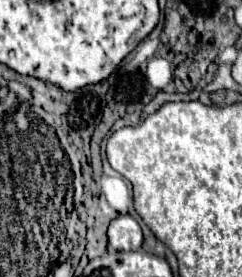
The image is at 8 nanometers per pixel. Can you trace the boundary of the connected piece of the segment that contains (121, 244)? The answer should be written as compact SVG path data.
M130 214L114 218L108 226L108 244L120 252L138 250L142 246L140 224Z

